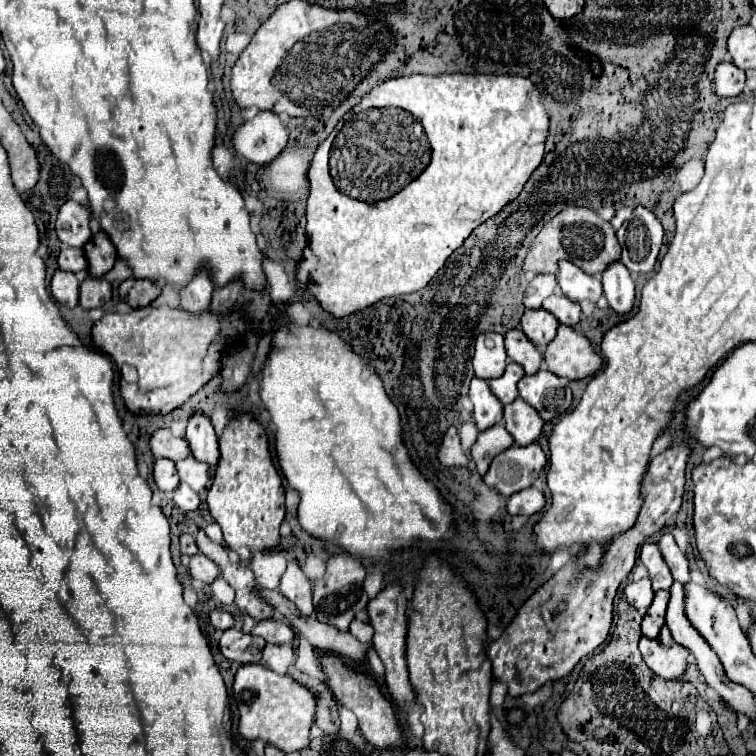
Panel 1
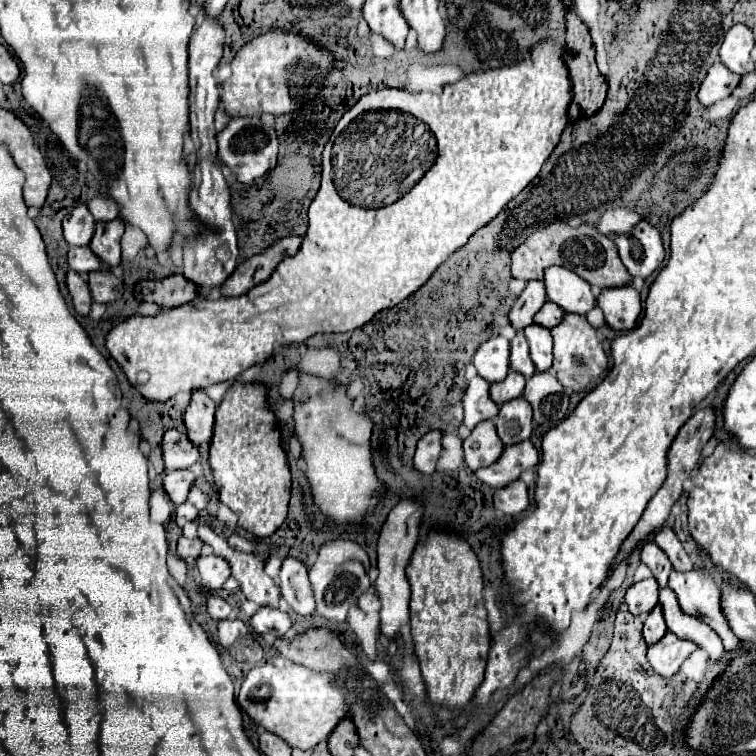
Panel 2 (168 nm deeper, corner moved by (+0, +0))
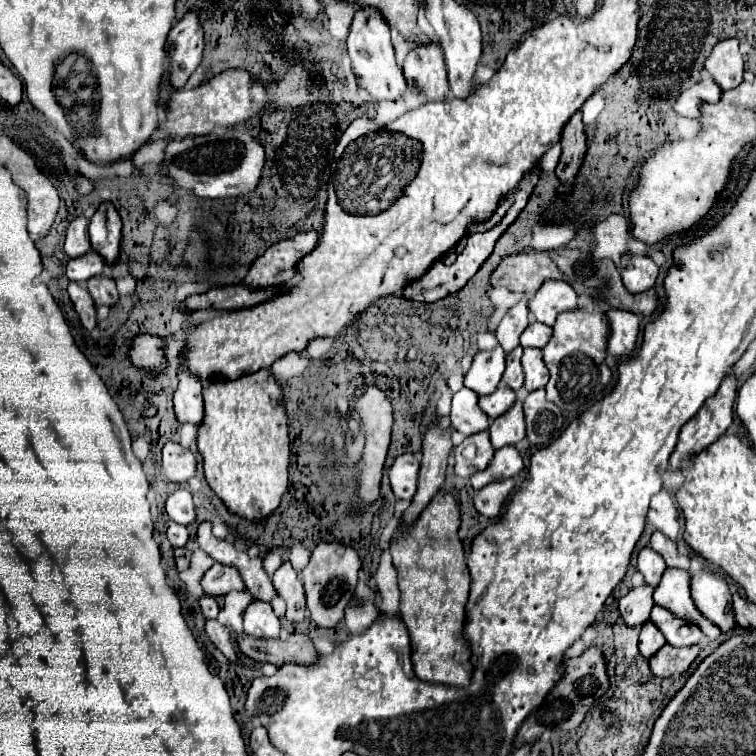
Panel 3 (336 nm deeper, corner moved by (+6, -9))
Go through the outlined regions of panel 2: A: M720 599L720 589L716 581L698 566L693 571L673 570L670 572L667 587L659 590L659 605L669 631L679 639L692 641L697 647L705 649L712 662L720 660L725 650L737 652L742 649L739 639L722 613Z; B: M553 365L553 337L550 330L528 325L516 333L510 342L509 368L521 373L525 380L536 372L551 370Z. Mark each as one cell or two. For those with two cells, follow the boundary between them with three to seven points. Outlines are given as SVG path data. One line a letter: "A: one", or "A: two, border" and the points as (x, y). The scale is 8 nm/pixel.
A: two, border (667, 585), (675, 595), (679, 606), (688, 614), (701, 618), (715, 632), (725, 649)
B: two, border (523, 331), (523, 335), (528, 343), (529, 357), (537, 371)

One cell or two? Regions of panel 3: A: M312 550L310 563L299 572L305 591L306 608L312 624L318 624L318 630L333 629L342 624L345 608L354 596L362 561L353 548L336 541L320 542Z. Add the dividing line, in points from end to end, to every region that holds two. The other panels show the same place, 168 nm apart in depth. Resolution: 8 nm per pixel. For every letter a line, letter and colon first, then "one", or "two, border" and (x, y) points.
A: one

